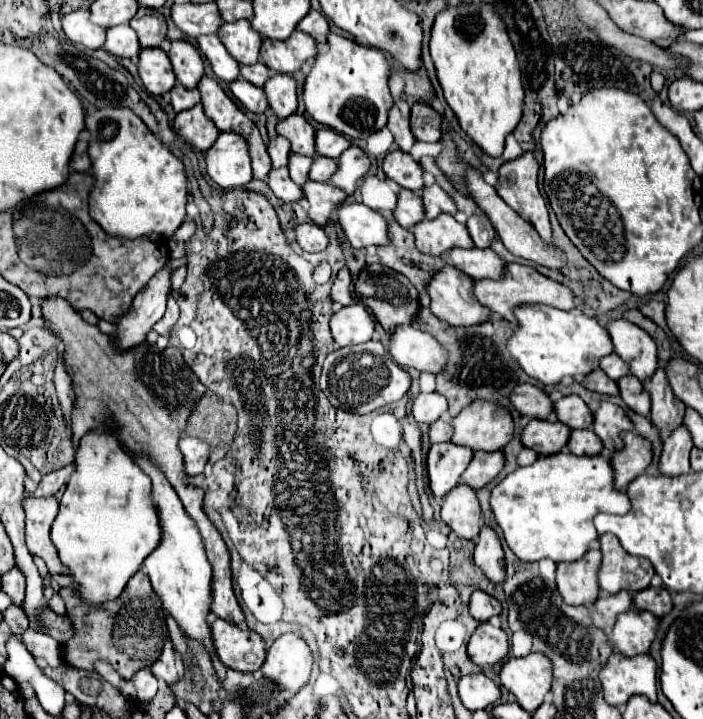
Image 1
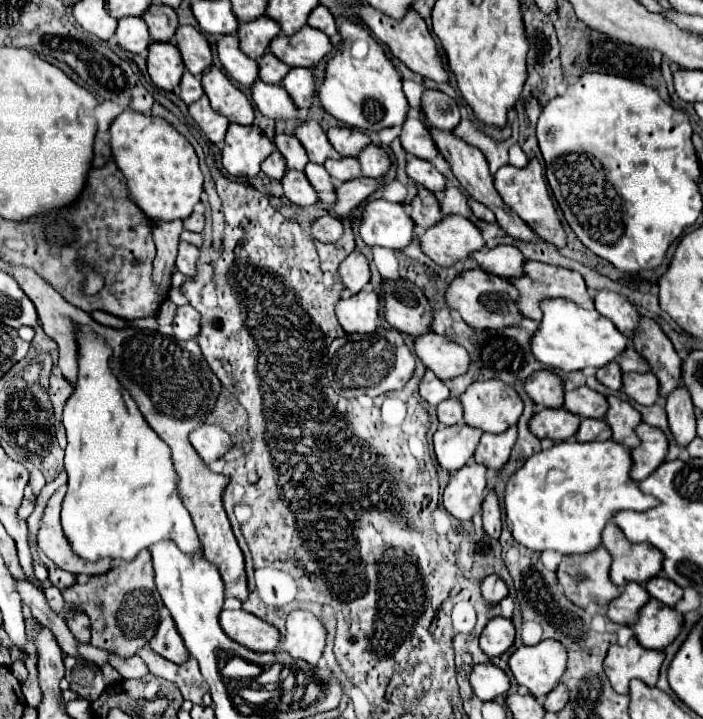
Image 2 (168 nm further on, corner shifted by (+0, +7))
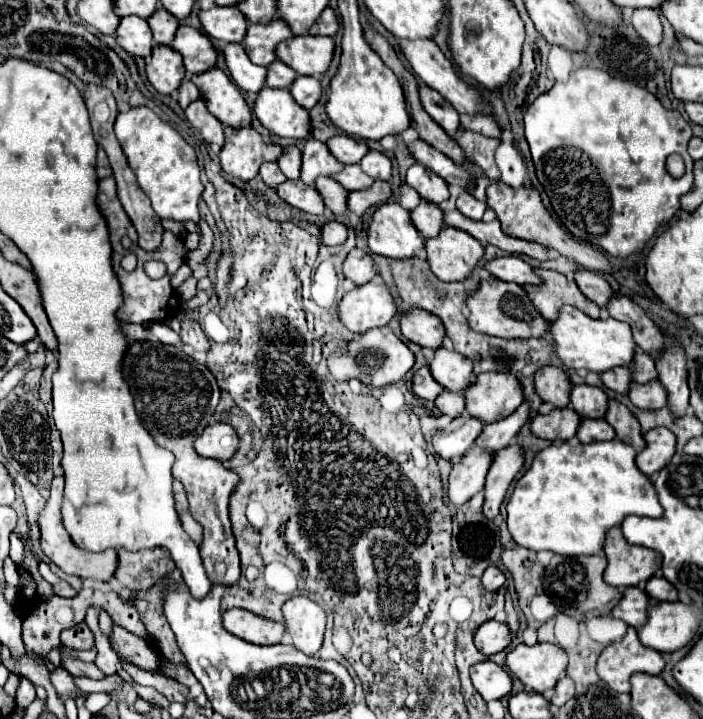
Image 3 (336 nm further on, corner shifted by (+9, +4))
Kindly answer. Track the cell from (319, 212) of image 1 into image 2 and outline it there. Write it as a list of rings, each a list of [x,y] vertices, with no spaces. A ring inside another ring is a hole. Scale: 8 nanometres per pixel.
[[[359,178],[349,182],[337,184],[337,202],[335,202],[335,214],[337,216],[349,216],[359,204],[363,204],[377,188],[381,186],[381,180],[375,178]]]

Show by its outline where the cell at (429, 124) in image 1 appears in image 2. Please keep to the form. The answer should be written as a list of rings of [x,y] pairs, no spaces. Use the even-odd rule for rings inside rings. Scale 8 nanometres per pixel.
[[[427,88],[421,96],[421,108],[435,128],[453,130],[461,120],[457,102],[441,90],[429,90]]]

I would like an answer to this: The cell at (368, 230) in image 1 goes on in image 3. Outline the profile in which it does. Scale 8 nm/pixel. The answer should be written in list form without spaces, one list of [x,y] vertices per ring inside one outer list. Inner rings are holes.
[[[388,201],[378,205],[372,215],[368,249],[390,259],[404,259],[424,249],[424,237],[412,225],[410,213],[396,201]]]

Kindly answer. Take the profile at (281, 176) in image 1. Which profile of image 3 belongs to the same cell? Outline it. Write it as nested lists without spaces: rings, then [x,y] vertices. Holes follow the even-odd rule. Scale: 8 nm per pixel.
[[[300,179],[284,181],[276,187],[276,191],[286,203],[290,203],[292,207],[296,207],[300,211],[306,211],[306,213],[312,213],[312,215],[324,213],[324,201],[320,199],[318,191],[310,185],[306,185],[304,181],[300,181]]]

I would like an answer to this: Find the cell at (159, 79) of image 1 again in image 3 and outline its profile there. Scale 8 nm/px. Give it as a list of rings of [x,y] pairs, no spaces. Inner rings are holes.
[[[156,45],[150,59],[146,61],[146,77],[158,93],[170,95],[184,79],[184,65],[180,55],[176,55],[176,51],[172,51],[168,45]]]

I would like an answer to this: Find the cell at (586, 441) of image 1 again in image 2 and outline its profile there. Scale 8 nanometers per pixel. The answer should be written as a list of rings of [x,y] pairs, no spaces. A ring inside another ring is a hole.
[[[583,418],[579,432],[577,432],[577,440],[579,442],[593,442],[593,440],[609,440],[611,438],[611,428],[607,426],[605,420],[591,420],[591,418]]]

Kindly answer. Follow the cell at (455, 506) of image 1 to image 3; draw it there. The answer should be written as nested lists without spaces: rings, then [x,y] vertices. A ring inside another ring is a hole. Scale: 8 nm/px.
[[[472,447],[468,455],[464,455],[458,463],[454,463],[448,477],[450,505],[460,507],[484,489],[484,479],[490,463],[492,463],[492,455],[484,455],[484,451],[476,451],[476,447]]]

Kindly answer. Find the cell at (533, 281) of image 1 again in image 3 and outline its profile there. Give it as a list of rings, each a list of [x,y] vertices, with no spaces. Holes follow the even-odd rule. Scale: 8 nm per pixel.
[[[536,269],[536,275],[542,279],[542,285],[524,285],[524,291],[528,293],[534,307],[540,311],[544,319],[548,321],[556,319],[556,311],[564,303],[578,307],[592,319],[600,317],[600,307],[584,299],[582,291],[576,287],[574,281],[568,281],[566,275],[558,271],[544,271],[544,269]]]

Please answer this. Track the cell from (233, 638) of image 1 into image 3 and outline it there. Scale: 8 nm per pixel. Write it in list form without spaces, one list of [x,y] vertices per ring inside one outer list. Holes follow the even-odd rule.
[[[228,609],[222,613],[222,625],[228,633],[254,643],[254,645],[276,645],[282,641],[284,625],[270,619],[258,617],[246,609]]]

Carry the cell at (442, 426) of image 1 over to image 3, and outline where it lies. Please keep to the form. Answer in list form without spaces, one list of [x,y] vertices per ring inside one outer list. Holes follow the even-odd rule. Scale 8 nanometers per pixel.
[[[446,389],[442,391],[440,397],[436,397],[434,405],[442,415],[448,415],[452,419],[456,419],[464,413],[464,397],[460,393],[452,393],[452,391],[446,391]]]

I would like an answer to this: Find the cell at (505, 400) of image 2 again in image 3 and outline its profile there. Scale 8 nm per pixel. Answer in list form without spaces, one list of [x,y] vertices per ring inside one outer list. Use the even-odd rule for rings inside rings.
[[[480,373],[464,391],[464,399],[468,415],[480,419],[484,425],[508,417],[524,401],[516,379],[500,373]]]

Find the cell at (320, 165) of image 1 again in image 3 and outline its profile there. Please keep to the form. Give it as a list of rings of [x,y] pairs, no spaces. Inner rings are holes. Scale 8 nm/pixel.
[[[344,165],[344,169],[336,175],[332,175],[332,179],[336,179],[346,191],[356,191],[356,189],[366,189],[374,183],[372,177],[368,177],[360,165]]]

